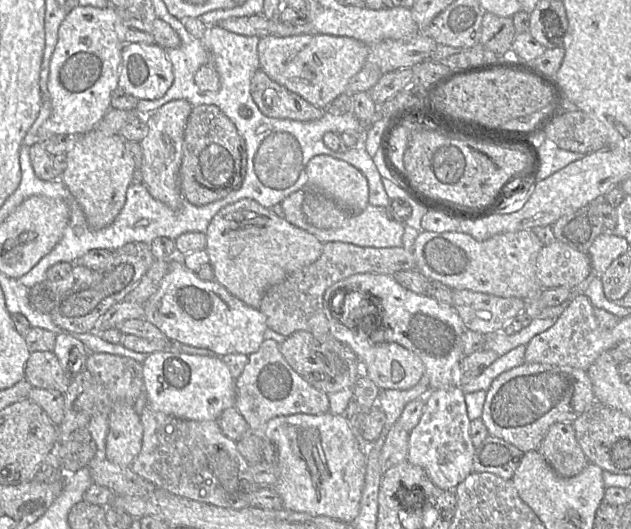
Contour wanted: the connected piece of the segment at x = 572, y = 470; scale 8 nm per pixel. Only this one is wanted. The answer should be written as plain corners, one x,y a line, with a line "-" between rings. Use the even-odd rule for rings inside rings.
572,423
553,424
537,450
561,477
580,474
589,460
580,447

